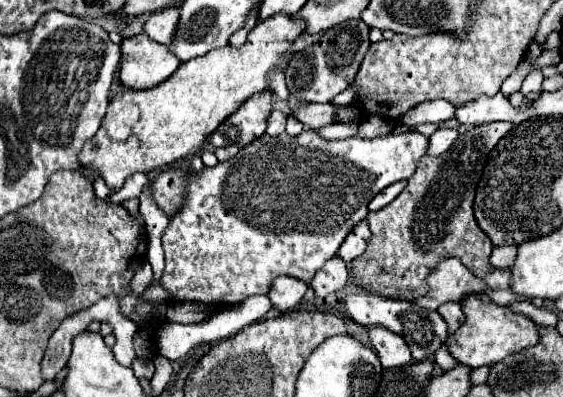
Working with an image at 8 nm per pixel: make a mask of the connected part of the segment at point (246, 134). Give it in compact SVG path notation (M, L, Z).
M272 93L268 95L256 95L256 99L248 99L236 115L230 115L212 135L210 143L214 147L226 147L226 145L248 145L260 135L264 135L268 117L272 113L272 103L270 103Z

